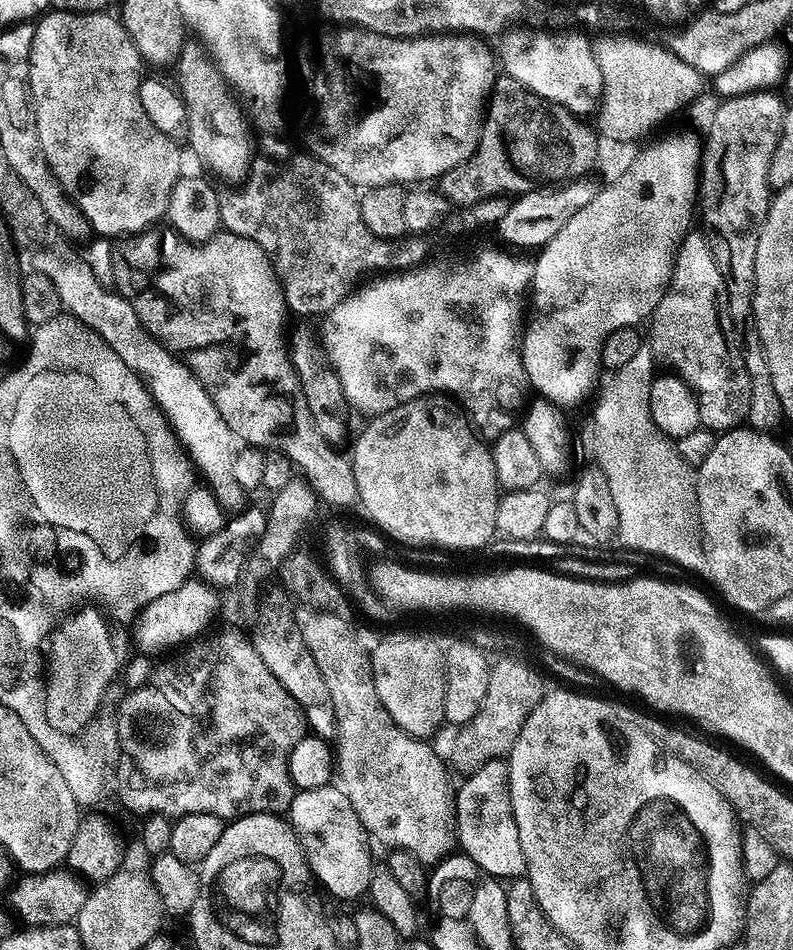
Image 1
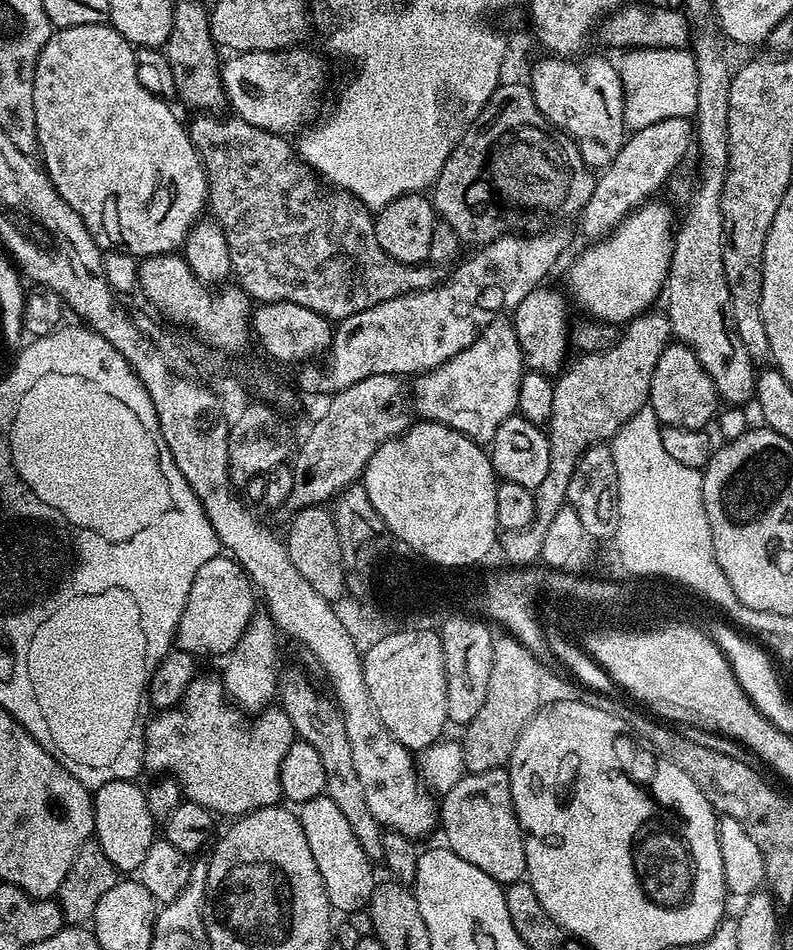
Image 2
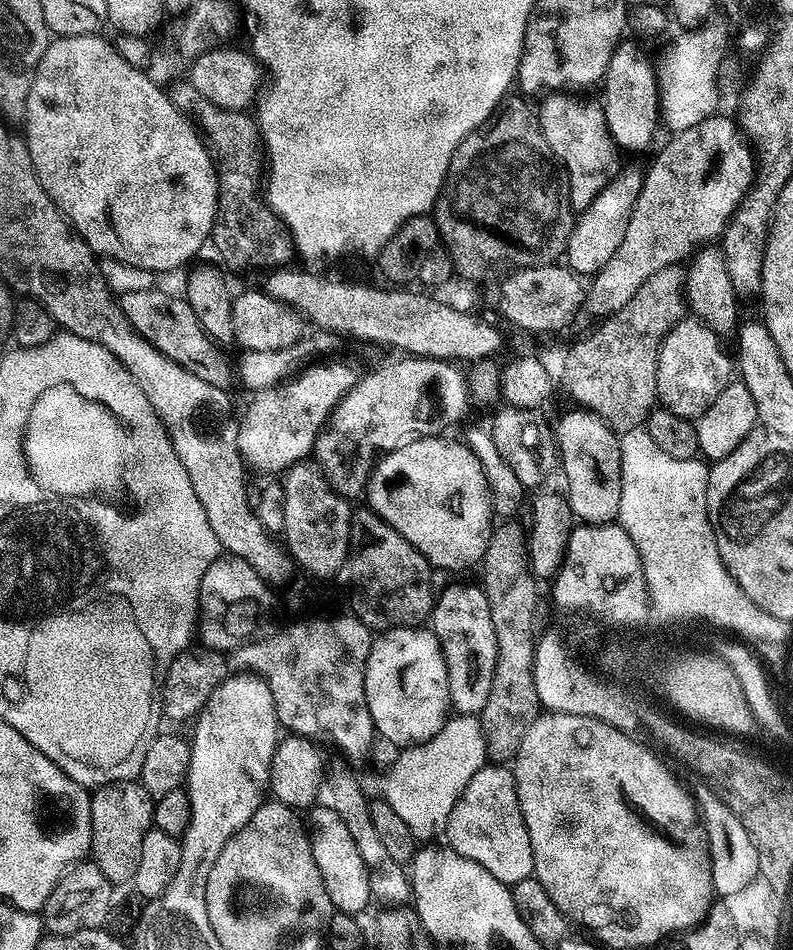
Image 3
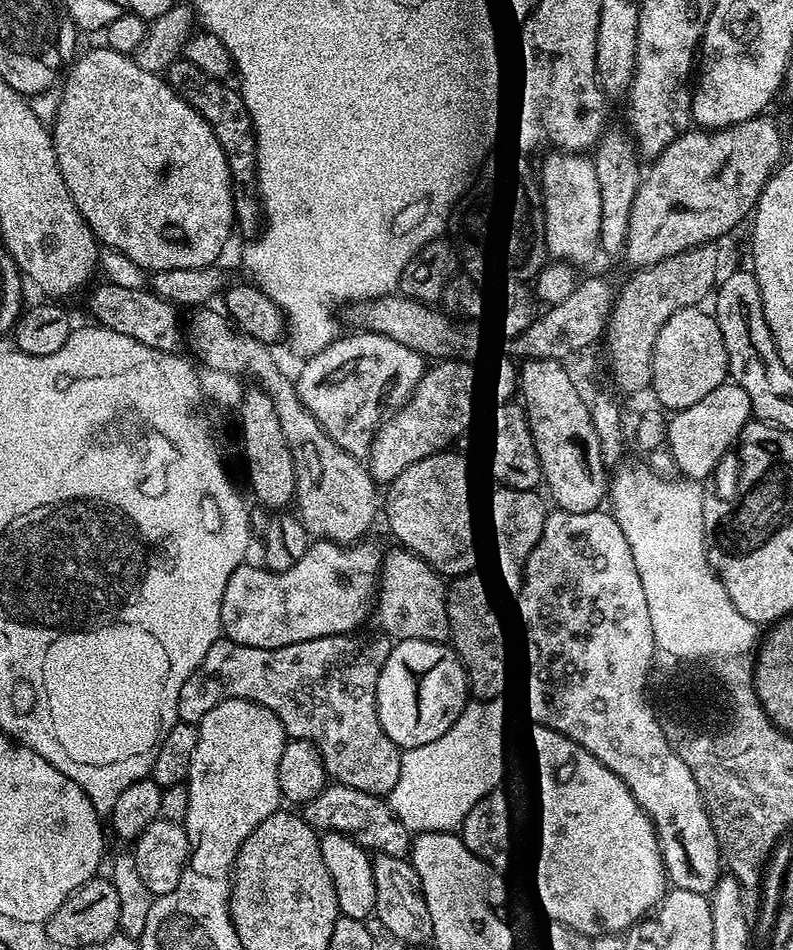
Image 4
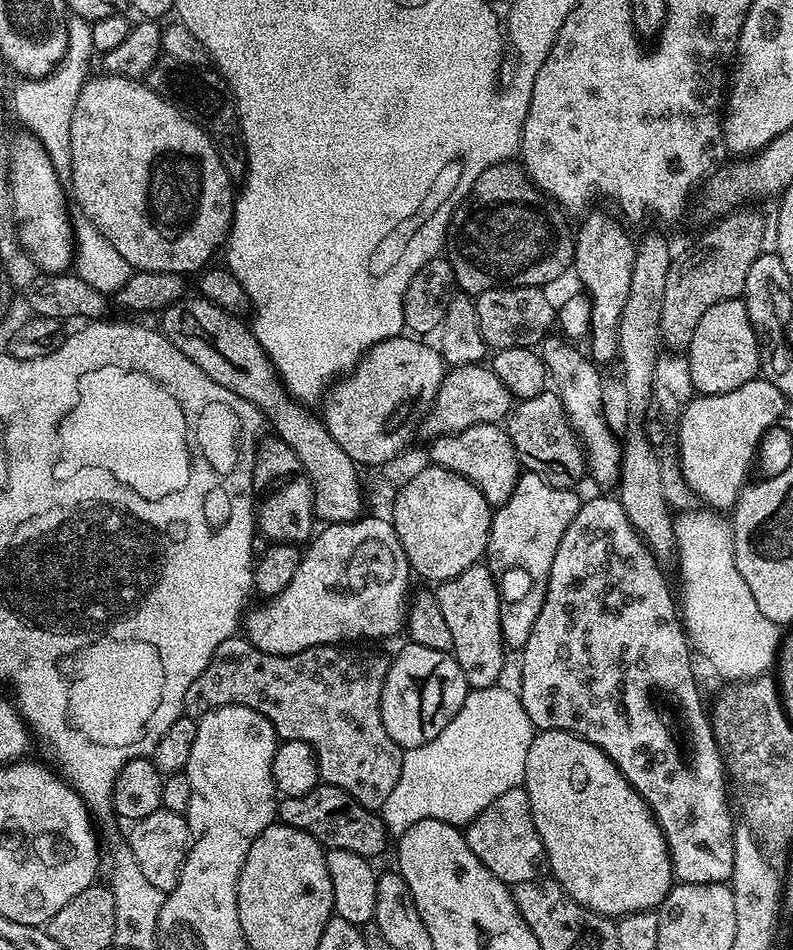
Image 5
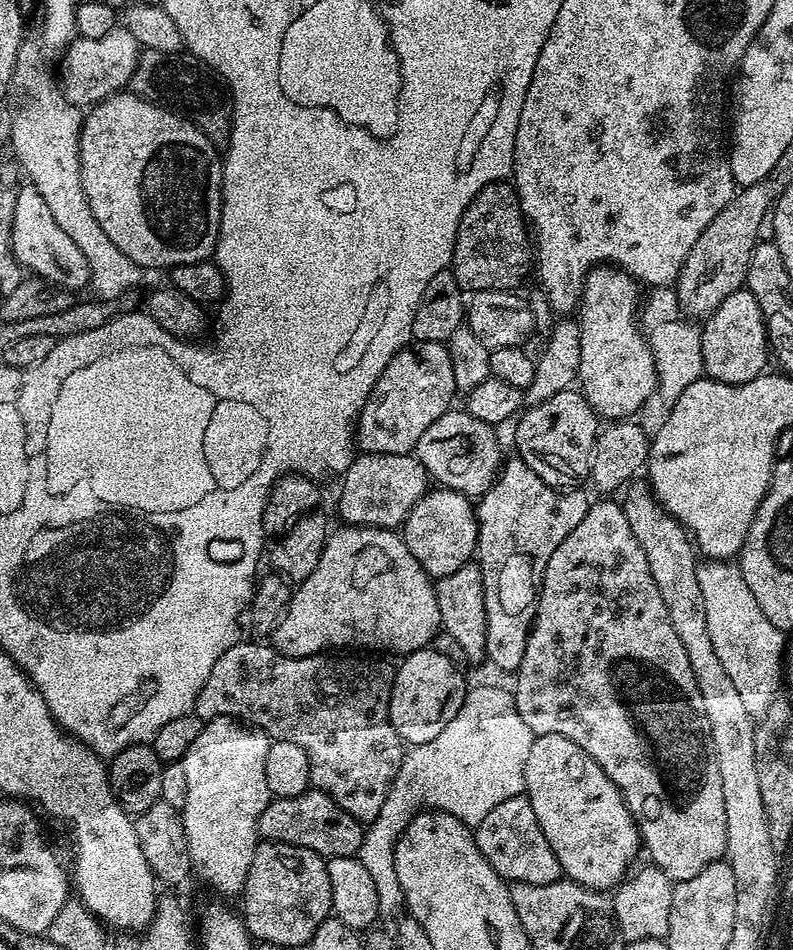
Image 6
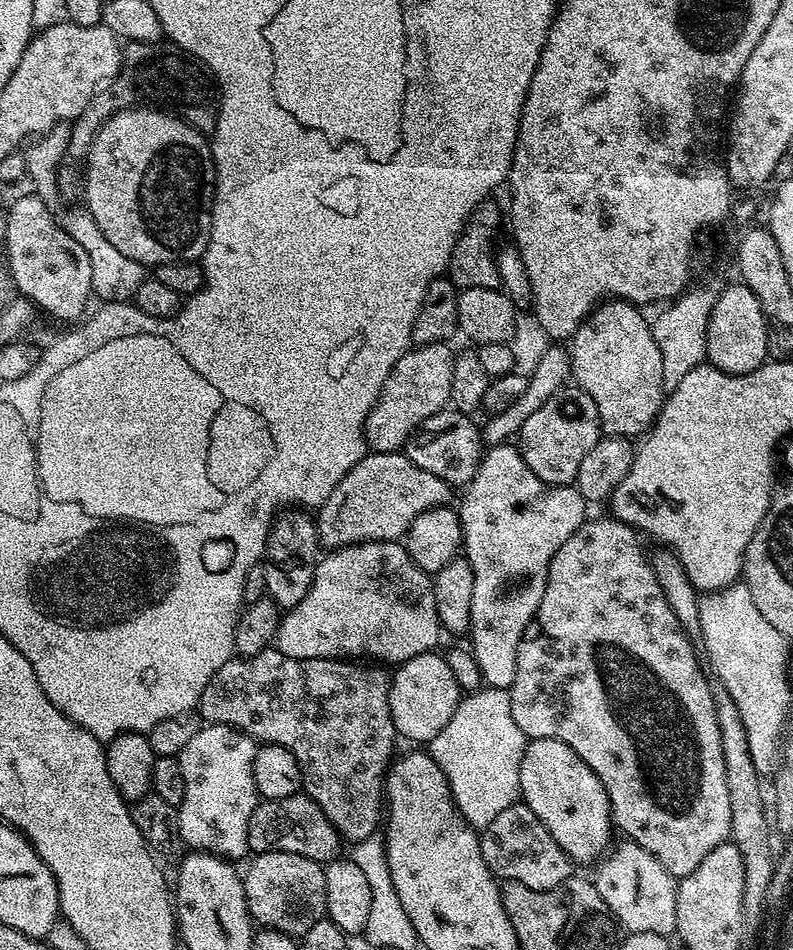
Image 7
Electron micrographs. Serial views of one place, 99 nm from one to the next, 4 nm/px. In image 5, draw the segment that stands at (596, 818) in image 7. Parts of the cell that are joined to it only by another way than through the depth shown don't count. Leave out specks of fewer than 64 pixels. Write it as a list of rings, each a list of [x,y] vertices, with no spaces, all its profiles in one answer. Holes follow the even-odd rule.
[[[540,730],[533,735],[530,754],[526,754],[526,774],[522,785],[528,791],[530,798],[530,810],[534,814],[534,826],[542,838],[542,846],[546,857],[547,867],[552,868],[551,875],[558,883],[564,885],[564,889],[571,892],[572,896],[583,907],[592,909],[604,916],[619,918],[628,915],[624,908],[631,912],[646,912],[659,909],[668,897],[668,892],[674,886],[672,875],[672,855],[668,853],[668,843],[664,837],[664,831],[653,816],[647,802],[630,786],[628,779],[620,773],[618,766],[609,756],[606,756],[600,748],[593,743],[586,742],[580,736],[574,736],[571,732],[559,732],[558,730]]]

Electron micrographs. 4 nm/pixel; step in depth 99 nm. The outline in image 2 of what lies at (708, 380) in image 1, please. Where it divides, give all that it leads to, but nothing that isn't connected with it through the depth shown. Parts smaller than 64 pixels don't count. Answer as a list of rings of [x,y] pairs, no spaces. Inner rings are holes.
[[[700,52],[700,60],[696,63],[698,74],[698,106],[694,113],[694,140],[700,143],[700,181],[688,200],[688,209],[684,212],[684,225],[679,225],[672,241],[672,261],[668,267],[666,281],[666,315],[672,327],[672,336],[679,343],[686,345],[702,362],[706,374],[716,387],[716,395],[725,405],[744,406],[755,397],[757,369],[752,363],[746,346],[742,346],[742,338],[738,338],[732,307],[730,306],[730,290],[724,273],[724,219],[722,218],[722,194],[724,183],[728,177],[728,122],[730,114],[730,82],[733,73],[730,71],[730,60],[720,60],[716,52]]]

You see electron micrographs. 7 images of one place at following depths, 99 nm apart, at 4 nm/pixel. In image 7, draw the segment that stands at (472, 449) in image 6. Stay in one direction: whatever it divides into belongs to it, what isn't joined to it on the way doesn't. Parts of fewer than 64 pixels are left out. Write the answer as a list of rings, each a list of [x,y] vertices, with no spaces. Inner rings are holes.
[[[445,410],[426,418],[426,422],[422,422],[408,440],[406,455],[422,470],[437,475],[448,485],[471,484],[482,459],[482,432],[468,416],[471,415],[460,410]]]

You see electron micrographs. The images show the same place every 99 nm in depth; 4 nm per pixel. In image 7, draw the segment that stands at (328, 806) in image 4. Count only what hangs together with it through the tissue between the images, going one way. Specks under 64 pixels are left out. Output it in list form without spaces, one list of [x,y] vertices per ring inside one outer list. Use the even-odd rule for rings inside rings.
[[[297,794],[281,800],[264,800],[257,803],[256,812],[252,815],[252,826],[255,835],[268,836],[269,842],[272,843],[269,845],[277,852],[289,852],[290,854],[305,856],[315,860],[321,866],[337,859],[341,855],[340,844],[342,845],[342,837],[340,831],[336,829],[334,822],[330,822],[330,818],[326,818],[323,810],[306,794]]]

